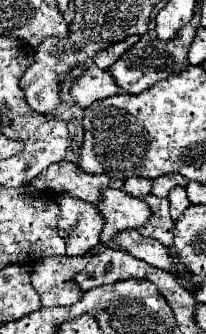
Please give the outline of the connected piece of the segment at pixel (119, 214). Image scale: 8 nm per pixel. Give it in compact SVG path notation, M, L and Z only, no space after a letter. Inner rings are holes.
M114 188L102 190L96 210L104 220L104 228L100 232L100 244L104 246L110 244L112 234L120 230L138 228L150 218L150 208L140 198L132 198L130 194L124 194L122 190Z

